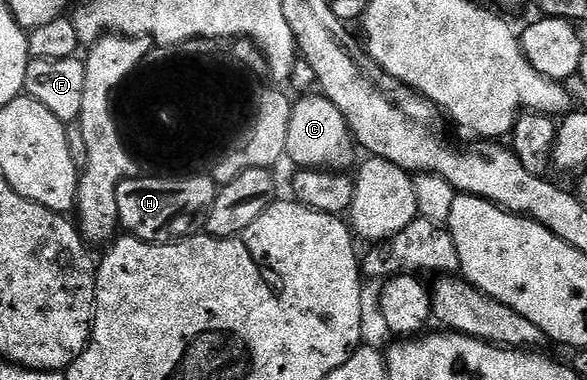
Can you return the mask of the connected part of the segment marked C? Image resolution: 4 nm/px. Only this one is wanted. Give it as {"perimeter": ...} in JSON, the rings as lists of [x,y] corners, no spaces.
{"perimeter":[[[312,92],[302,95],[292,105],[289,116],[289,137],[285,139],[286,157],[292,158],[296,167],[304,170],[350,171],[356,165],[355,150],[357,143],[347,127],[345,116],[341,116],[341,108],[333,104],[323,94]]]}

